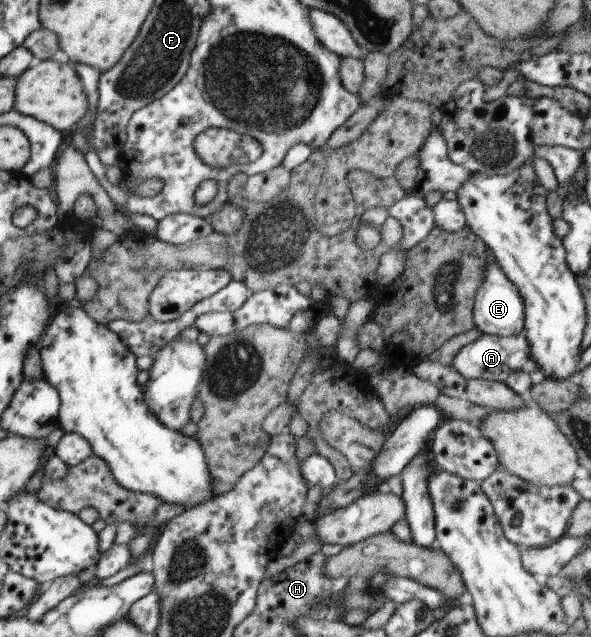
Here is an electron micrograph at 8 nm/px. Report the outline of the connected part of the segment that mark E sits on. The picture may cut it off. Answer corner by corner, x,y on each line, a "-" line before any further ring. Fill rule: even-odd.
494,260
494,263
486,262
484,273
486,273
484,283
477,291
473,305
474,325
483,334
491,336
510,337
510,335
520,335
525,327
525,307
518,288
504,275
496,260

